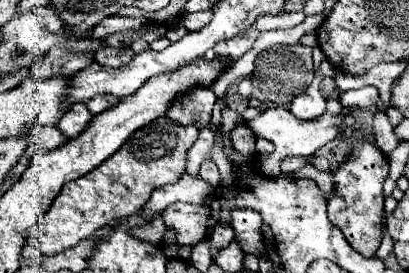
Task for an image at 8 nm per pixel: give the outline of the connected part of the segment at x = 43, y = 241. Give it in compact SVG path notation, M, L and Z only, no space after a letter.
M158 117L150 125L138 129L128 141L94 171L66 183L50 209L26 235L26 245L36 245L42 255L56 255L64 249L78 245L78 241L90 237L100 227L140 213L142 205L150 199L150 193L166 183L174 183L186 169L186 153L198 139L194 125L182 127Z

